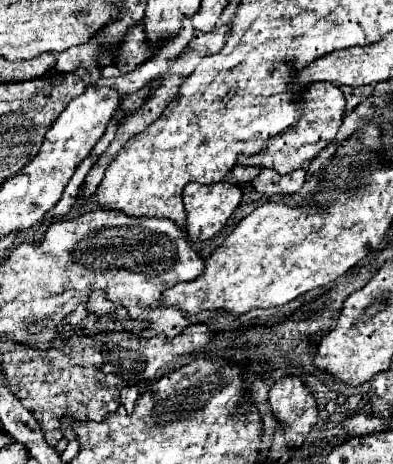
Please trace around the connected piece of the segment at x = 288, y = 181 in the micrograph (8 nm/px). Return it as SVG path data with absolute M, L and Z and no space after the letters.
M261 170L261 174L253 180L253 188L261 192L263 196L285 196L285 194L295 194L301 190L305 182L305 172L293 170L289 174L279 174L275 170Z

